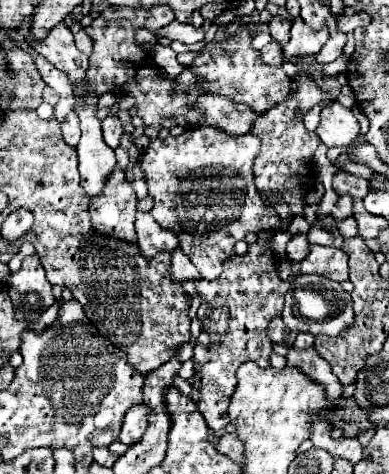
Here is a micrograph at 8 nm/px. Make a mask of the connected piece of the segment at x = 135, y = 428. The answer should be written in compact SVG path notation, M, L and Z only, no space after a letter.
M137 404L127 410L127 414L123 418L121 436L119 436L119 440L123 444L131 446L133 442L137 442L143 436L143 432L149 426L149 412L151 412L151 408L147 404Z

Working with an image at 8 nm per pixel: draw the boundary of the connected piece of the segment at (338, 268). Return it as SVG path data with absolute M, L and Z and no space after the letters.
M309 246L309 254L299 262L301 274L319 274L327 280L343 282L349 278L345 252L333 246Z

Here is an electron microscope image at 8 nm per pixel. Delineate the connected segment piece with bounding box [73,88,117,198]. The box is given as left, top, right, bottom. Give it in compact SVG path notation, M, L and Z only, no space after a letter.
M75 88L75 96L85 94L89 104L85 108L75 108L79 120L81 120L81 140L77 146L77 156L79 156L79 172L81 172L81 186L85 192L95 198L103 192L105 182L109 174L113 172L117 160L113 148L105 146L103 136L101 136L101 122L95 116L97 108L97 98L91 90L85 88Z

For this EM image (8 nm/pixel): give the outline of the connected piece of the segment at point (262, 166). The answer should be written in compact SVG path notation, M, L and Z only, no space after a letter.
M295 58L293 62L299 68L299 74L291 80L297 84L297 90L291 92L285 98L285 102L273 106L273 110L261 114L261 118L257 118L251 128L251 134L255 134L261 140L261 150L253 164L253 174L255 174L257 192L263 198L273 198L275 194L279 194L281 200L291 208L293 214L301 214L307 206L305 200L309 194L309 186L317 180L317 172L313 166L313 154L317 152L317 146L321 142L315 132L309 132L303 126L303 116L315 104L329 106L331 102L335 102L335 98L329 90L323 90L317 86L315 76L311 74L313 64L307 58Z

